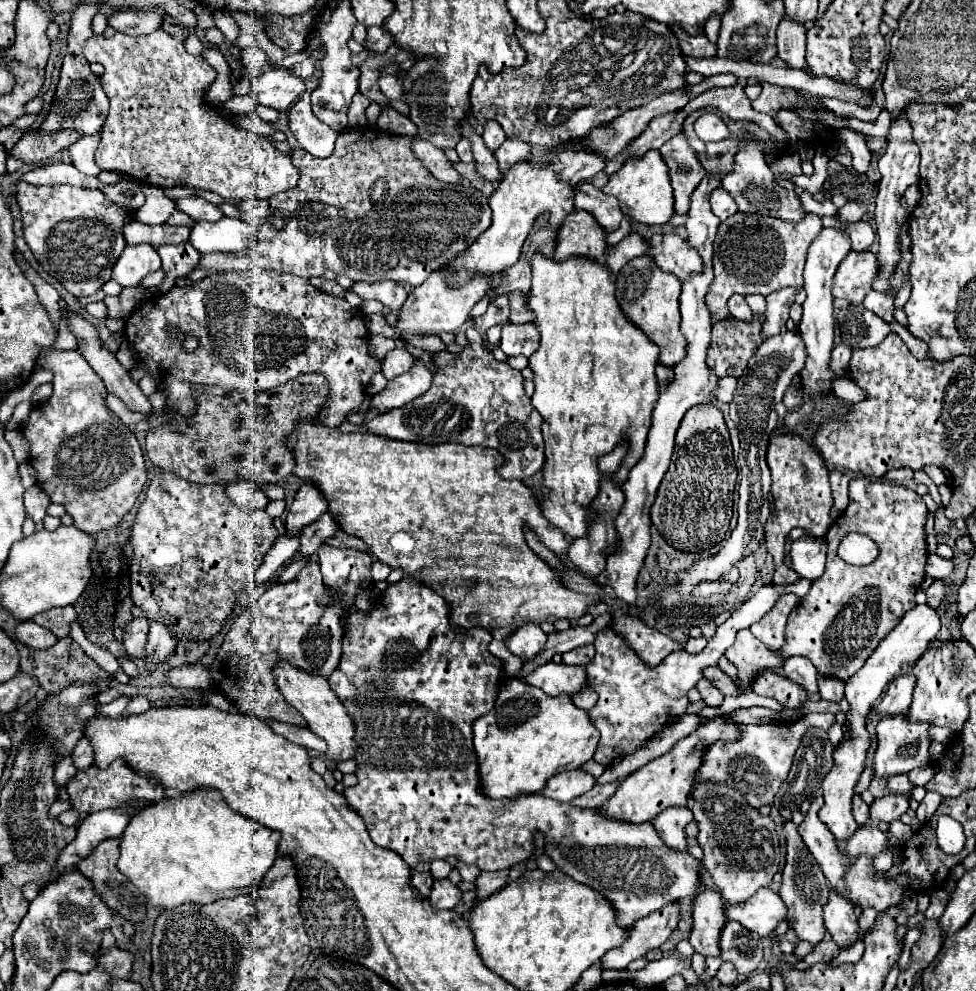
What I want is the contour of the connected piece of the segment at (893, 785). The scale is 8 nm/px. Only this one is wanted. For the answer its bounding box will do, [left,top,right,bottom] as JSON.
[888,774,912,792]

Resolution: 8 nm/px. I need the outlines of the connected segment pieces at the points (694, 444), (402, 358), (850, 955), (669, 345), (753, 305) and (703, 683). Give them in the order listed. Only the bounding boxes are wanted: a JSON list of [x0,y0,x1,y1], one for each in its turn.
[[650,404,736,552],[382,346,414,380],[830,940,864,968],[616,256,686,366],[746,294,766,313],[696,678,724,706]]

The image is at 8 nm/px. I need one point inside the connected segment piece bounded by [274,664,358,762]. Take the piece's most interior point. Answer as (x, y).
(310, 695)

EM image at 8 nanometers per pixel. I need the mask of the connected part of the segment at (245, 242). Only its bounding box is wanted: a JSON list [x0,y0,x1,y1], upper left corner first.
[190,216,254,254]

